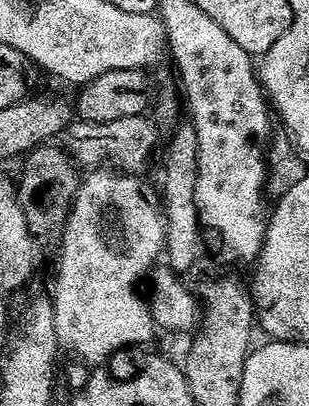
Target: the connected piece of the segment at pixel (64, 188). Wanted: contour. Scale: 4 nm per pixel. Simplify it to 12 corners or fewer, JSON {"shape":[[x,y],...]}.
{"shape":[[30,150],[18,178],[32,236],[58,232],[81,180],[66,150]]}

